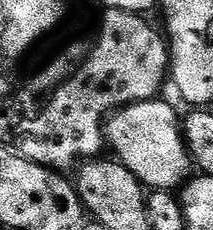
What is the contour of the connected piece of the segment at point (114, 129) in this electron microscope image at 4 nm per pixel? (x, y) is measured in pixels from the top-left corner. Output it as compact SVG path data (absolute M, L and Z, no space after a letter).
M163 98L143 100L111 113L105 124L105 140L116 152L118 163L124 164L140 184L151 190L175 190L188 179L193 161L183 143L181 120Z

